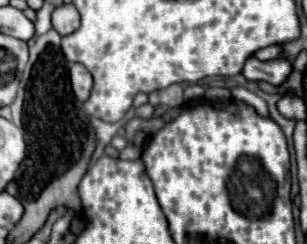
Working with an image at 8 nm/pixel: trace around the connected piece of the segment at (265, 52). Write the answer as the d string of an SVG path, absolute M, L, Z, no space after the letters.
M268 46L268 48L262 48L262 50L258 50L254 56L260 61L269 61L278 59L280 52L282 52L282 46Z

